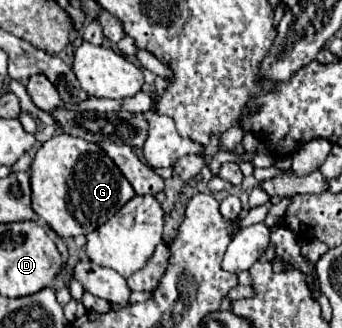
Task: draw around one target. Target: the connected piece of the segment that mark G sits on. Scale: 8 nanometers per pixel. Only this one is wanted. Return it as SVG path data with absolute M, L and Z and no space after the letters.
M66 133L50 137L34 155L30 167L32 209L58 237L88 235L118 213L136 193L116 163L98 143Z

